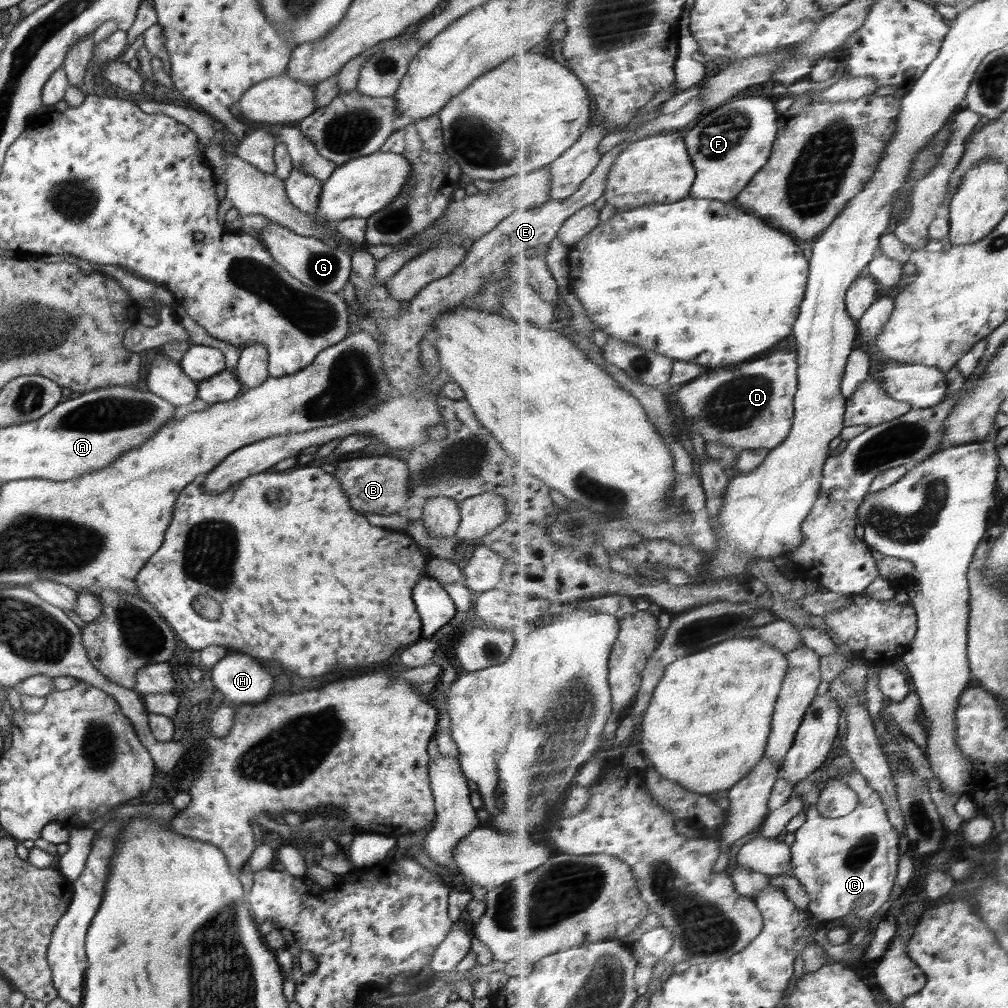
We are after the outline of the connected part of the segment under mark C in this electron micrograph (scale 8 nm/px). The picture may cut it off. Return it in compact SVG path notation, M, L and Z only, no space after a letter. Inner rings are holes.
M854 768L850 773L850 782L860 796L860 806L854 814L842 818L828 818L824 816L817 804L806 809L808 821L796 835L792 845L793 875L810 896L809 909L822 922L844 918L848 914L856 914L862 920L872 920L880 916L882 908L892 900L896 878L898 878L898 864L902 858L900 850L900 831L892 824L888 806L882 798L882 794L870 786L868 778Z

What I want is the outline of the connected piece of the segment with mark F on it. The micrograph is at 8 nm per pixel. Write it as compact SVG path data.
M750 96L736 98L698 122L698 126L686 136L698 171L691 196L729 202L737 198L754 177L769 165L781 132L781 116L777 102L774 104L764 96Z

